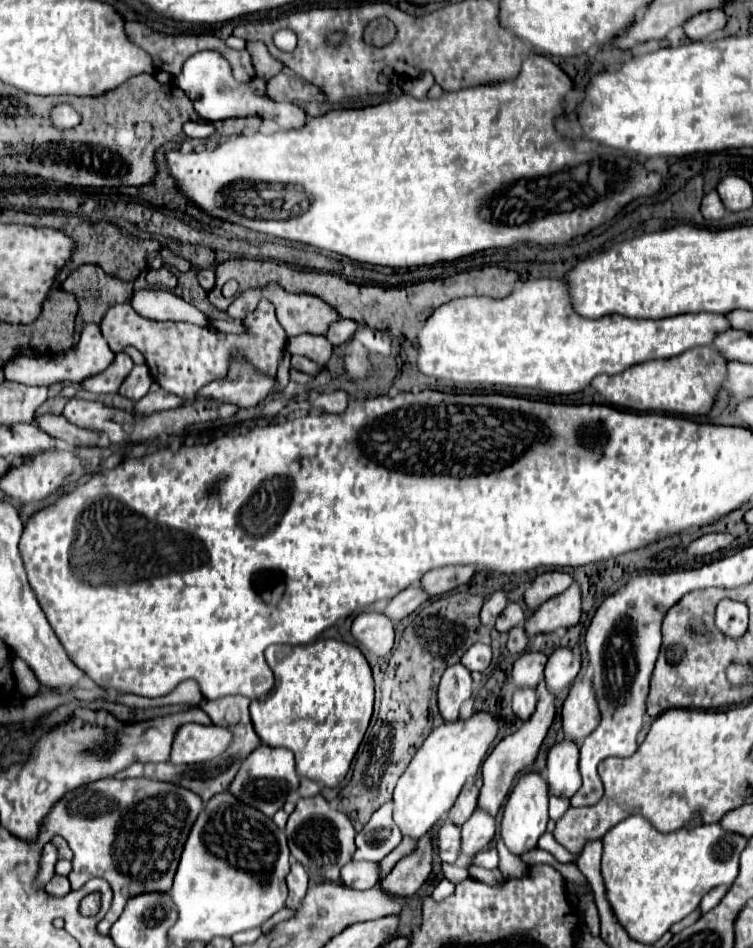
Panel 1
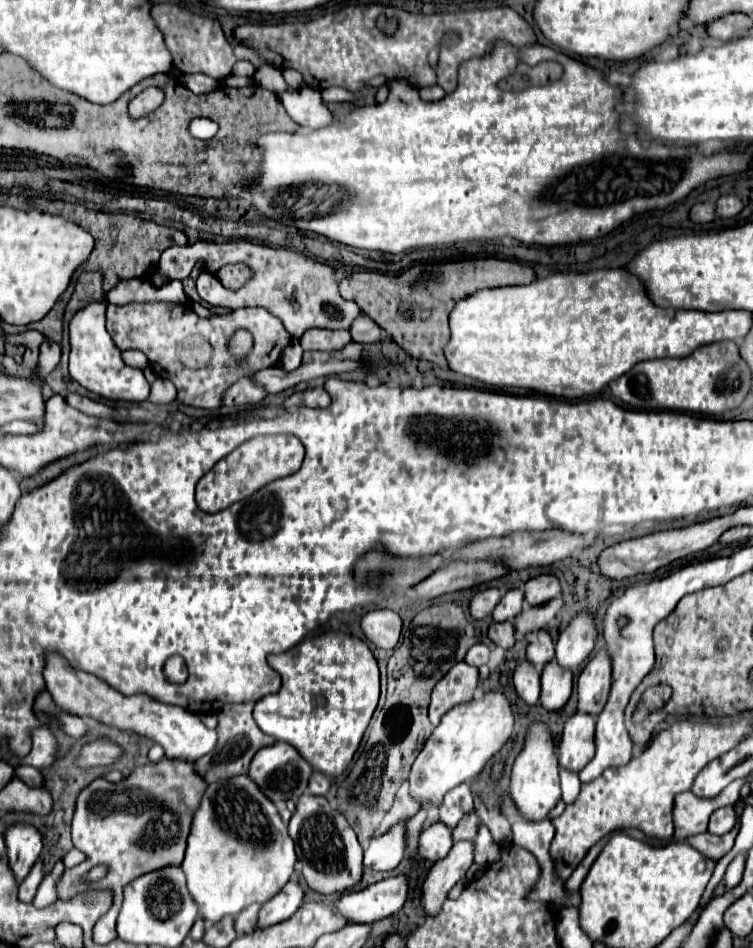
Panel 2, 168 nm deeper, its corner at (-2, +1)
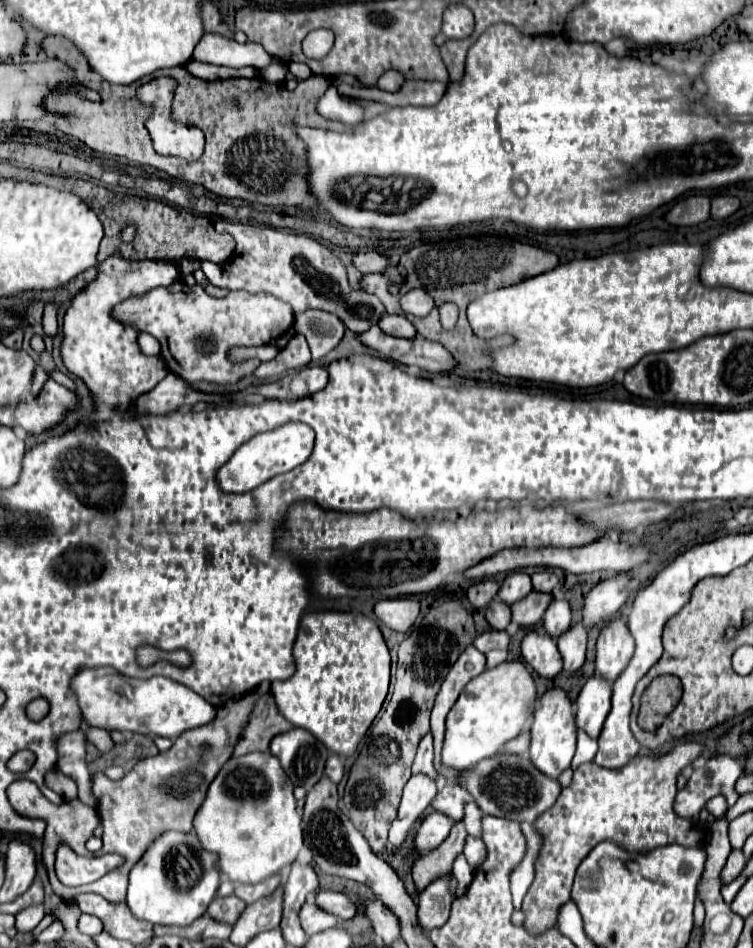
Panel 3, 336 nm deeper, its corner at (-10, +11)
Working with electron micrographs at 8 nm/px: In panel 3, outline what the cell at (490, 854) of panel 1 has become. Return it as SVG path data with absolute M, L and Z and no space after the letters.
M470 802L470 804L466 804L466 808L464 808L464 818L462 818L462 822L466 824L466 830L472 834L472 836L478 836L480 838L480 818L482 818L484 814L476 808L476 804L474 802Z

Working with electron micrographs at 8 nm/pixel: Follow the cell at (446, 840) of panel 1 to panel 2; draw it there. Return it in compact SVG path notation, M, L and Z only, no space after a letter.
M434 822L420 834L420 856L426 860L436 862L444 858L452 846L454 846L452 830L444 822Z

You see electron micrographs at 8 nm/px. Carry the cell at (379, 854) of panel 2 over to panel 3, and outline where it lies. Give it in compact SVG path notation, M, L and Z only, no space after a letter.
M414 774L406 782L404 796L402 796L402 802L400 802L400 810L398 810L398 818L392 822L390 836L388 836L388 842L392 846L398 846L398 844L402 844L406 840L406 836L412 830L414 822L430 806L436 792L438 792L436 782L422 776L422 774Z

